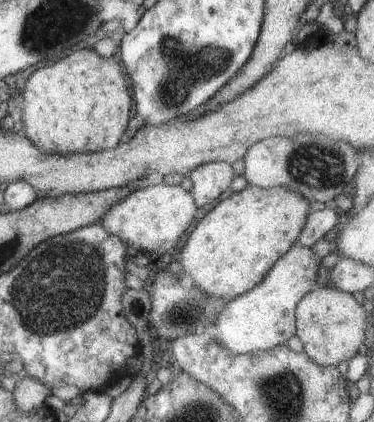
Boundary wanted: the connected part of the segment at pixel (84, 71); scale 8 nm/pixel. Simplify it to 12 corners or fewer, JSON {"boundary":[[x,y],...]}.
{"boundary":[[92,48],[31,73],[23,135],[46,154],[113,150],[131,118]]}

